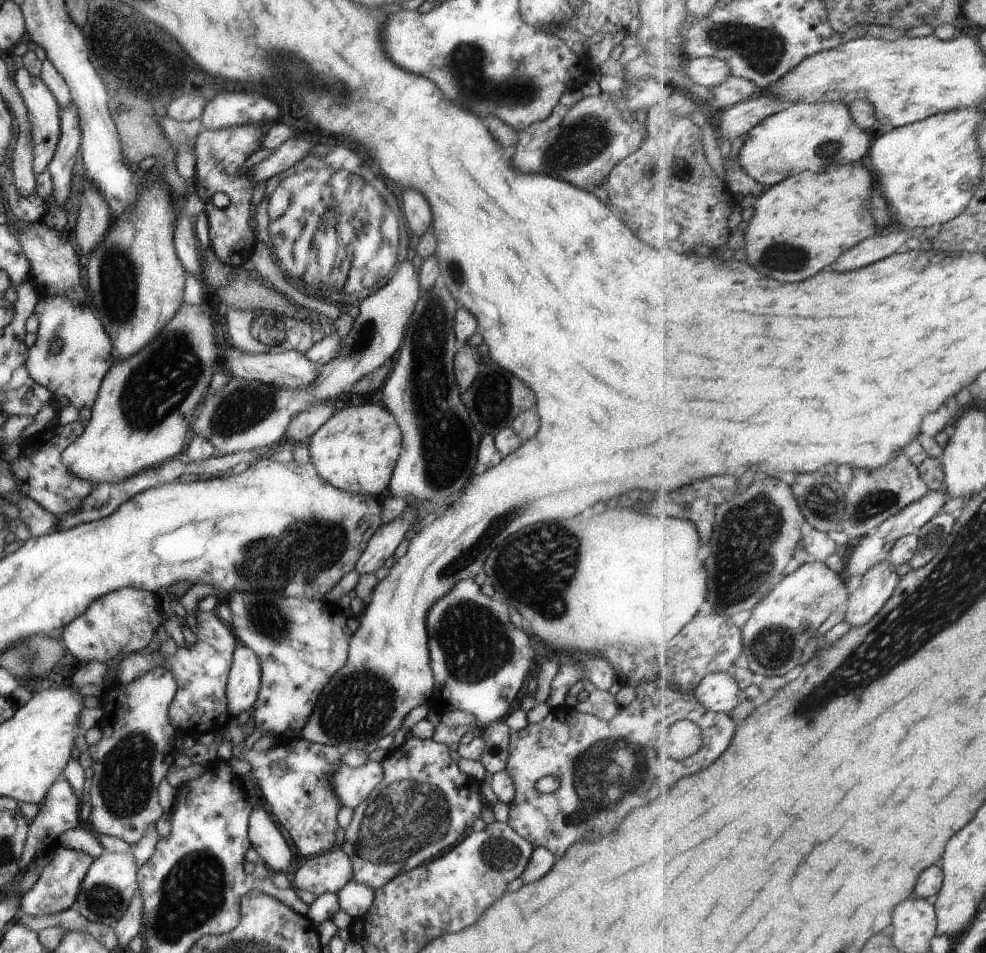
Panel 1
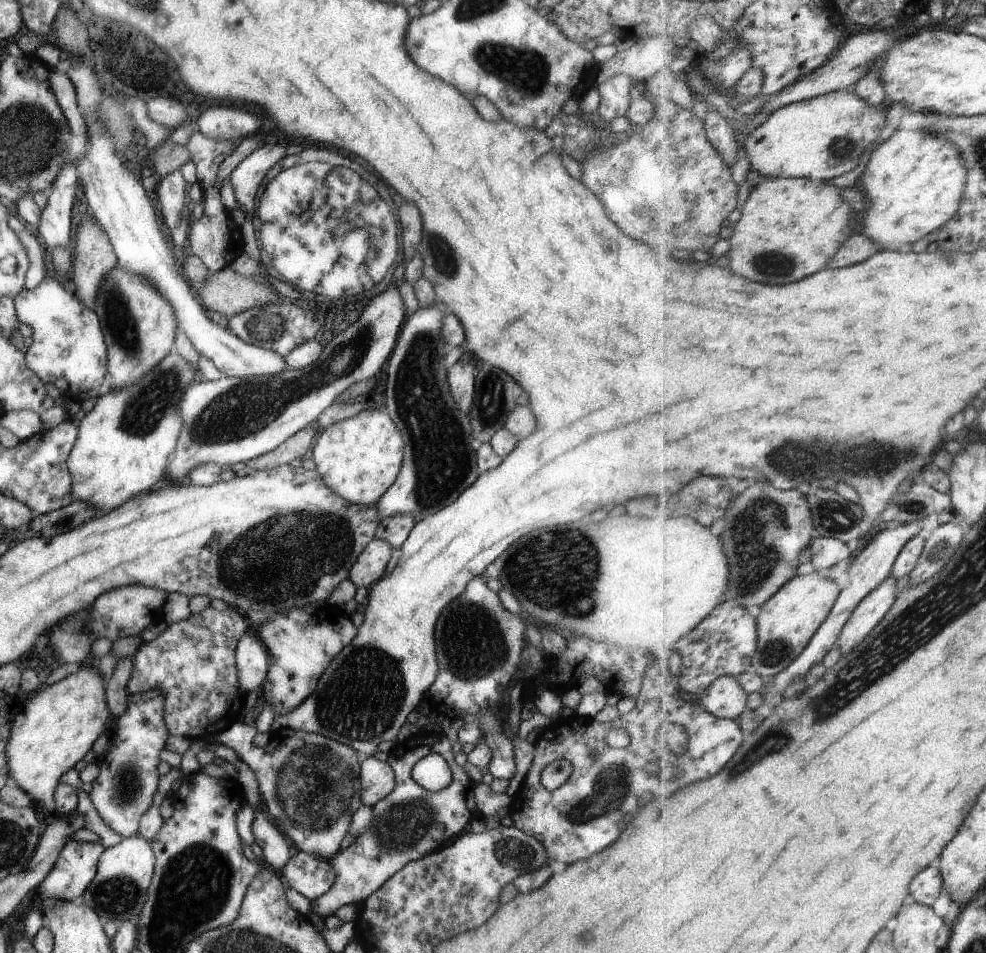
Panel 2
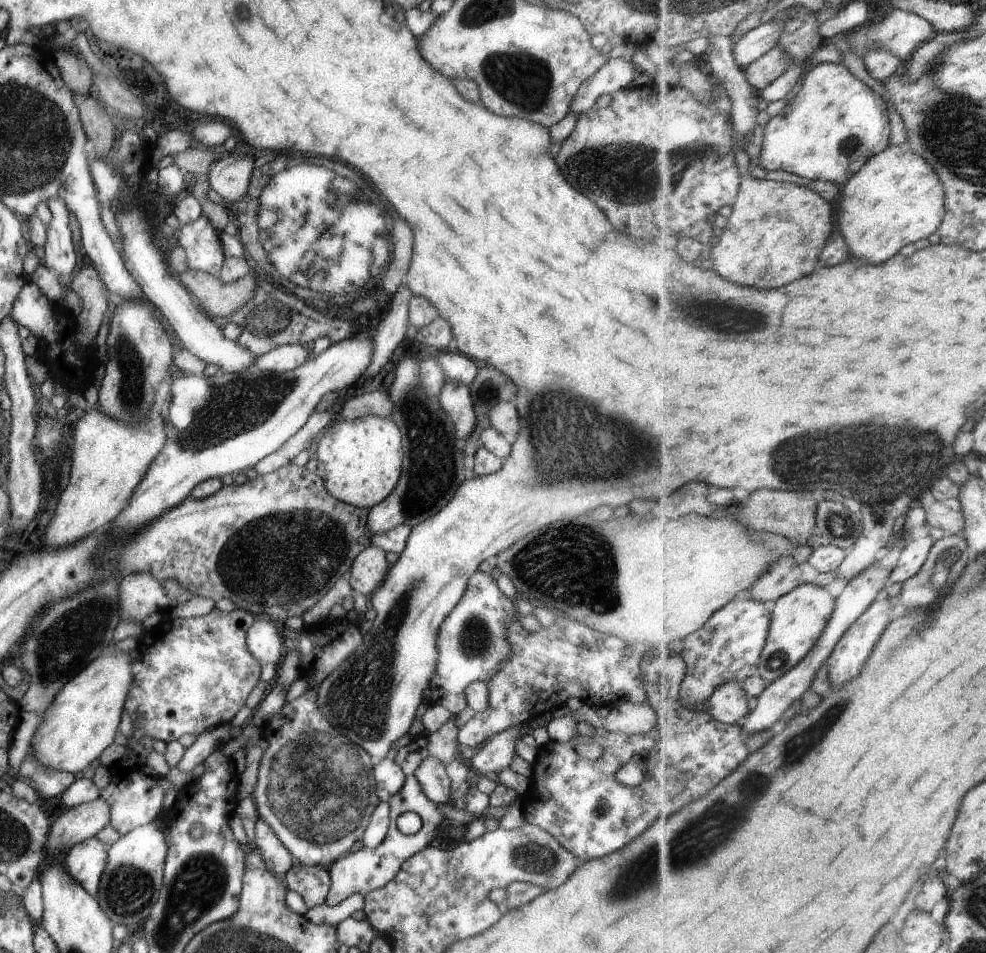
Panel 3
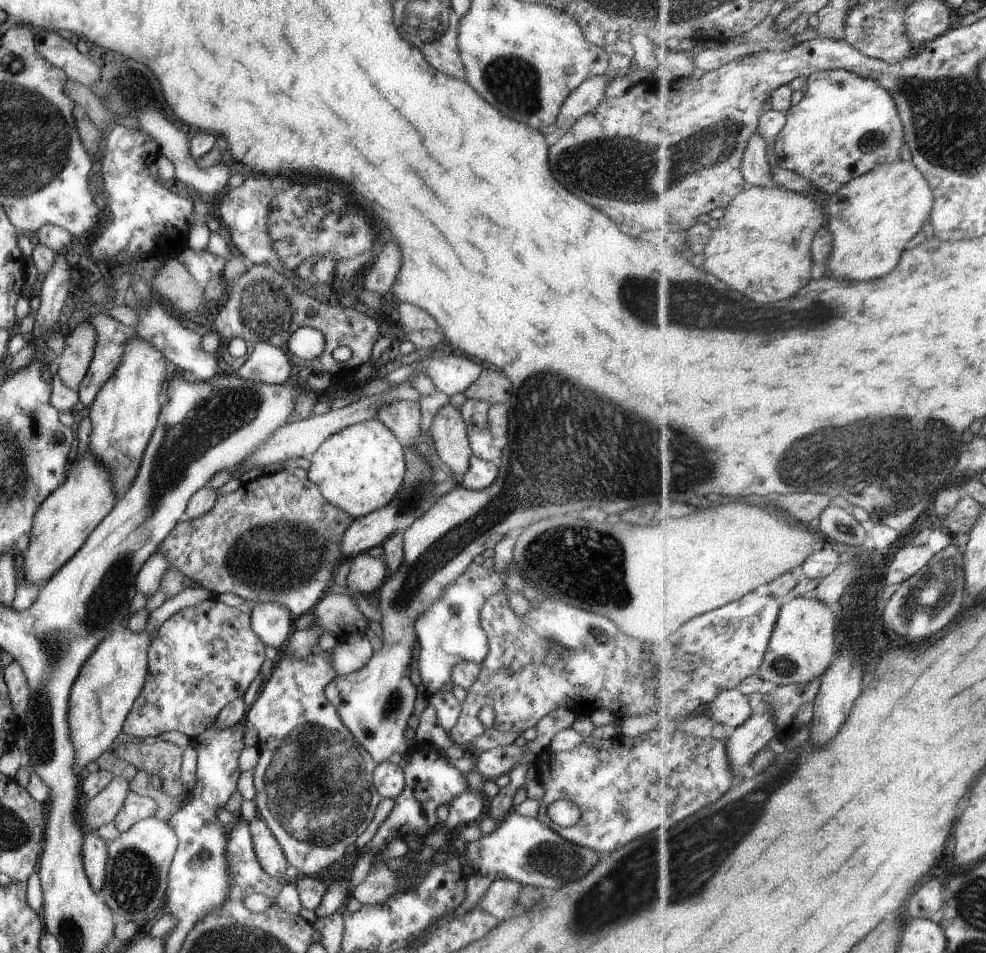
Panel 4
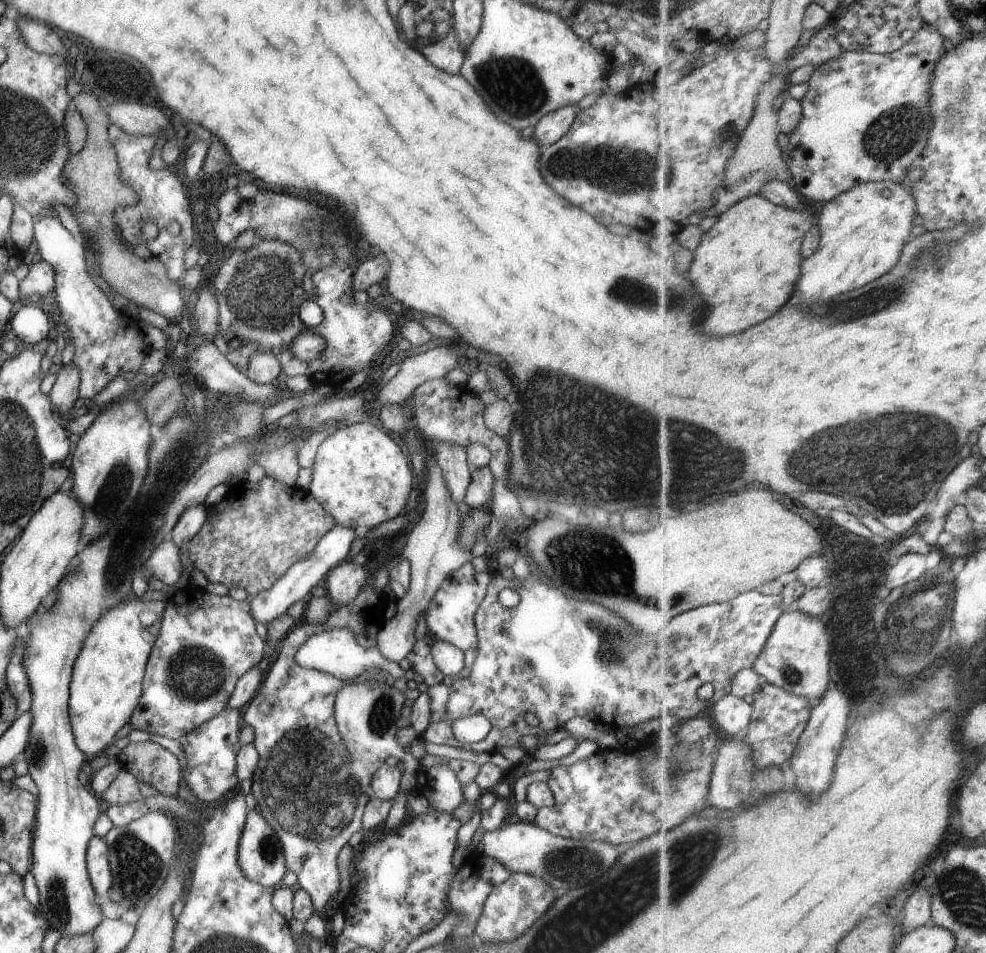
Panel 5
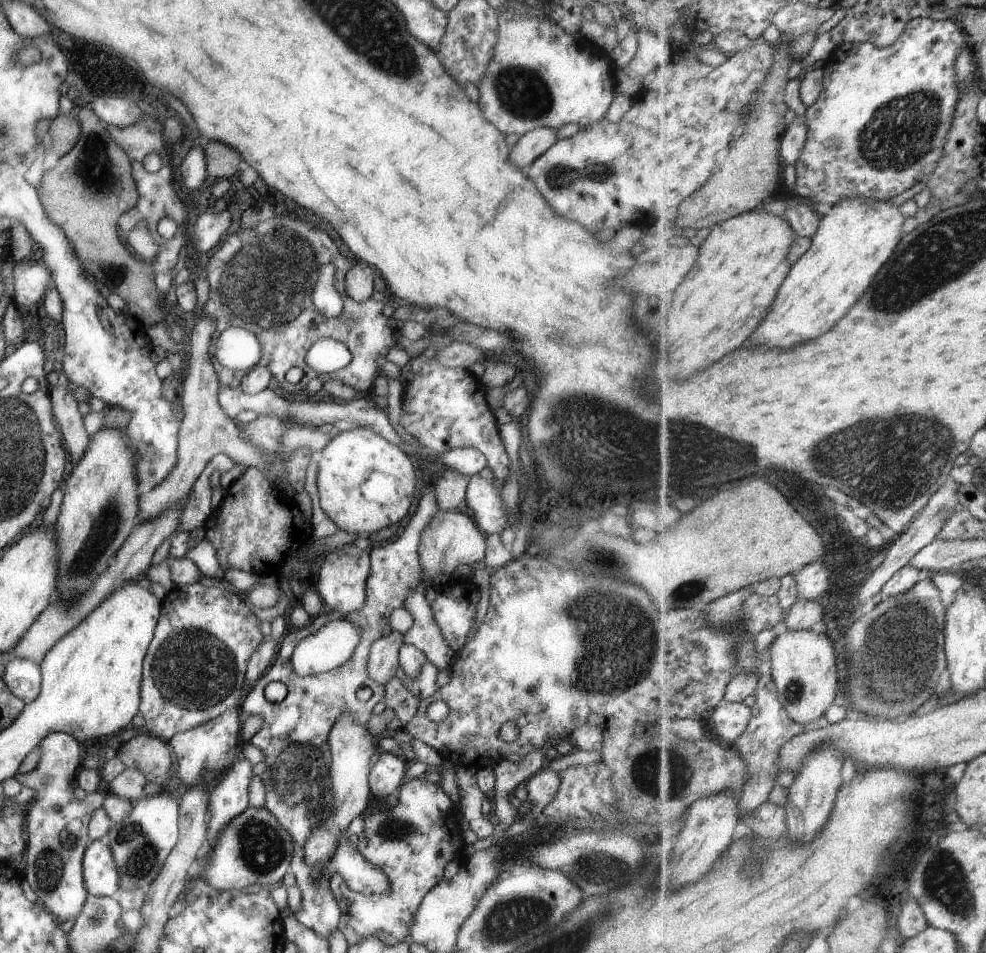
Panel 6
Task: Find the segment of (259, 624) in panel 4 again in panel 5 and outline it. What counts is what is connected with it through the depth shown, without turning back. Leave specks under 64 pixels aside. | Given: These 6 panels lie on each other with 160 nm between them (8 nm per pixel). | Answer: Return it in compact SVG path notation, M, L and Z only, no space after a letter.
M337 526L331 528L326 534L321 536L321 539L313 550L309 550L305 556L301 556L297 562L291 564L290 570L287 570L284 574L281 574L270 588L267 590L261 590L257 592L253 597L248 598L250 603L250 612L253 616L253 620L261 622L265 626L269 624L275 618L280 617L282 614L288 613L289 607L296 601L302 601L307 599L317 583L327 575L327 572L345 560L350 546L355 539L354 530L351 528L345 528L345 526Z

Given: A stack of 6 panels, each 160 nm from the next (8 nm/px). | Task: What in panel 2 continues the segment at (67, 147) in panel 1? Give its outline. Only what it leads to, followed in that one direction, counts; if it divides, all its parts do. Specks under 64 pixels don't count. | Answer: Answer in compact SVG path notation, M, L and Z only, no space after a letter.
M64 162L49 187L50 193L46 205L40 209L37 238L41 240L43 247L53 249L55 246L64 246L71 249L69 218L78 183L74 163Z

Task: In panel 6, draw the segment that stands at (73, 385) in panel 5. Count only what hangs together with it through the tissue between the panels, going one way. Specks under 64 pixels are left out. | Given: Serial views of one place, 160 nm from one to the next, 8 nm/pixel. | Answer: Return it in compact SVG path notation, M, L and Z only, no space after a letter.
M68 383L49 387L48 395L52 413L59 424L62 444L71 464L77 462L89 442L89 435L83 429L83 418L77 411L77 402L73 399L74 387Z

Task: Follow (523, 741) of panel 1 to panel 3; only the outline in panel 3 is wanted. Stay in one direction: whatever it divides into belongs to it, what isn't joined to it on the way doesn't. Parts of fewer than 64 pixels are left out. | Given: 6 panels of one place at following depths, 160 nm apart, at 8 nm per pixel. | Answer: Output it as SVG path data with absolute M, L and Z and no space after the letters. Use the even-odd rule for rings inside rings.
M647 647L640 659L640 672L647 701L655 710L658 724L644 734L625 735L619 732L605 732L603 735L593 733L591 736L584 737L576 735L569 742L563 743L549 740L545 745L537 748L537 758L529 777L530 788L519 798L521 810L518 815L524 819L524 822L537 826L553 836L567 852L571 852L583 862L605 856L625 846L637 834L642 834L647 826L651 826L653 820L661 820L663 816L667 820L673 818L675 812L687 808L687 804L699 800L701 796L717 788L717 784L721 784L737 768L741 768L741 764L745 764L749 756L748 744L745 744L747 736L740 726L725 724L717 721L710 713L693 712L690 707L682 705L680 689L685 679L686 664L677 651L672 648ZM579 742L599 744L599 748L603 750L601 756L593 762L579 758L575 752ZM629 758L638 759L641 763L640 781L635 787L623 786L615 780L615 772Z

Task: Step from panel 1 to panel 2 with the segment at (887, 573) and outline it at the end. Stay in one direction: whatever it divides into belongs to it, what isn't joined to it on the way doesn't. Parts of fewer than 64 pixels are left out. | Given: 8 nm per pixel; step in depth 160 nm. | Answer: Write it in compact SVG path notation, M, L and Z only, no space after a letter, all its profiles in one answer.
M891 574L854 609L837 643L843 654L861 644L871 634L871 630L888 616L887 612L892 610L898 595L897 579Z

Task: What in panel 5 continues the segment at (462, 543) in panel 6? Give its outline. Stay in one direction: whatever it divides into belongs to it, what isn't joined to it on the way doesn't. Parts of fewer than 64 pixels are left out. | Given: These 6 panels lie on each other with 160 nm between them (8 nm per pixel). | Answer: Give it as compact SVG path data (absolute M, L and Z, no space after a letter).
M422 441L417 446L417 452L421 455L424 463L425 490L423 498L425 499L423 513L420 514L418 521L410 528L407 533L407 542L400 552L400 558L407 560L410 564L410 582L407 592L402 598L395 601L396 613L391 619L385 620L383 626L377 632L376 649L385 660L403 665L407 652L411 650L416 642L414 630L417 624L417 618L423 608L426 608L431 598L441 586L441 582L457 570L461 564L470 562L470 551L459 544L459 528L463 524L463 515L457 510L457 506L449 490L441 478L441 470L435 464L435 458L430 449Z

